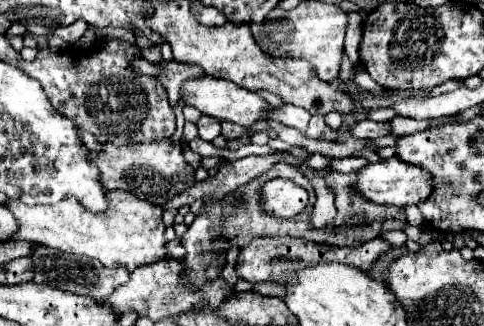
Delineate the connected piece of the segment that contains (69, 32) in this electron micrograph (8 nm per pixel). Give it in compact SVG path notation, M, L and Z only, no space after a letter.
M77 19L77 21L71 23L71 25L57 27L57 29L55 29L55 35L61 37L63 41L67 41L67 43L75 43L87 29L93 29L93 27L91 27L89 23L85 23L85 21L81 21L81 19Z

